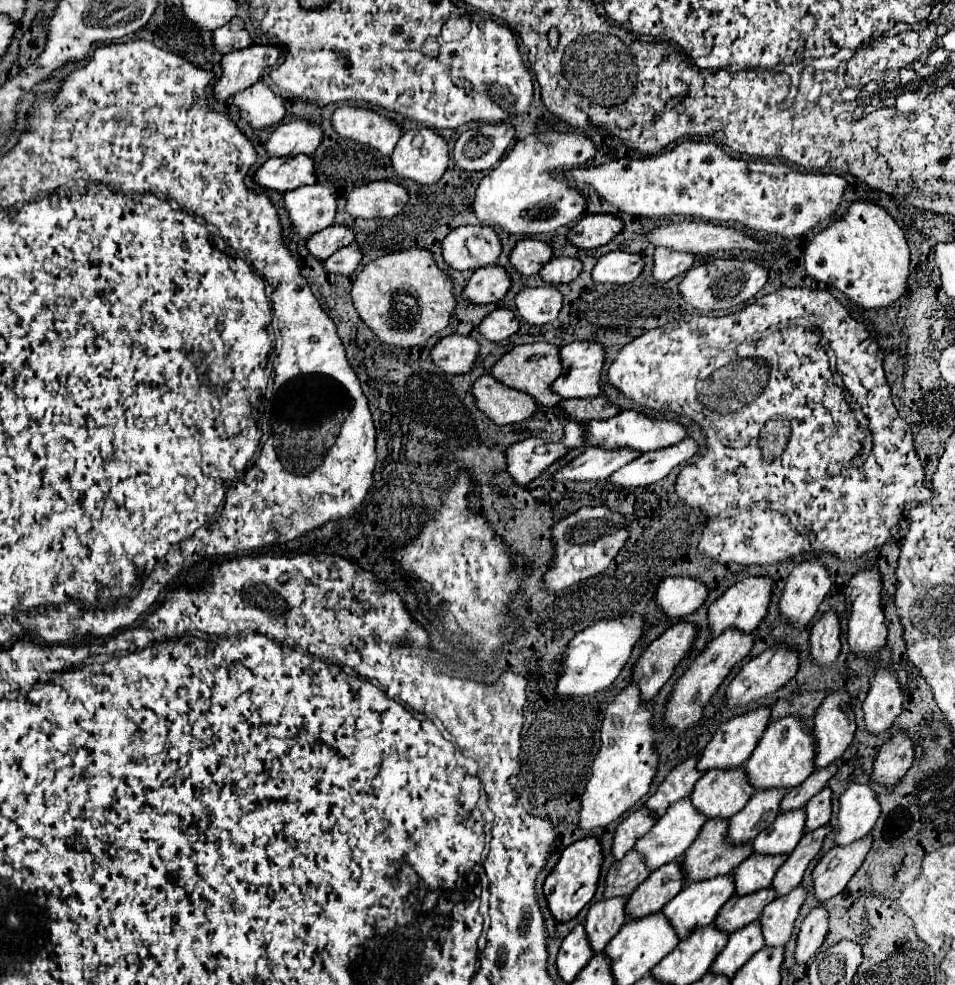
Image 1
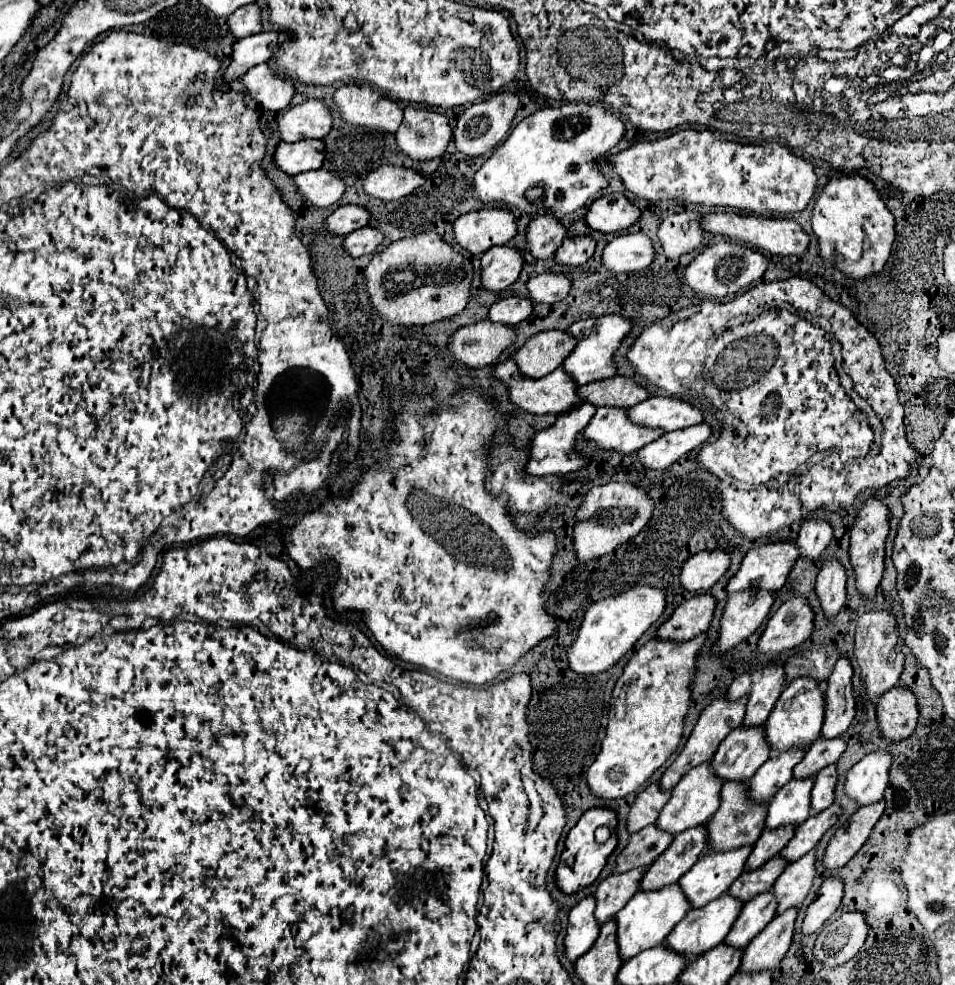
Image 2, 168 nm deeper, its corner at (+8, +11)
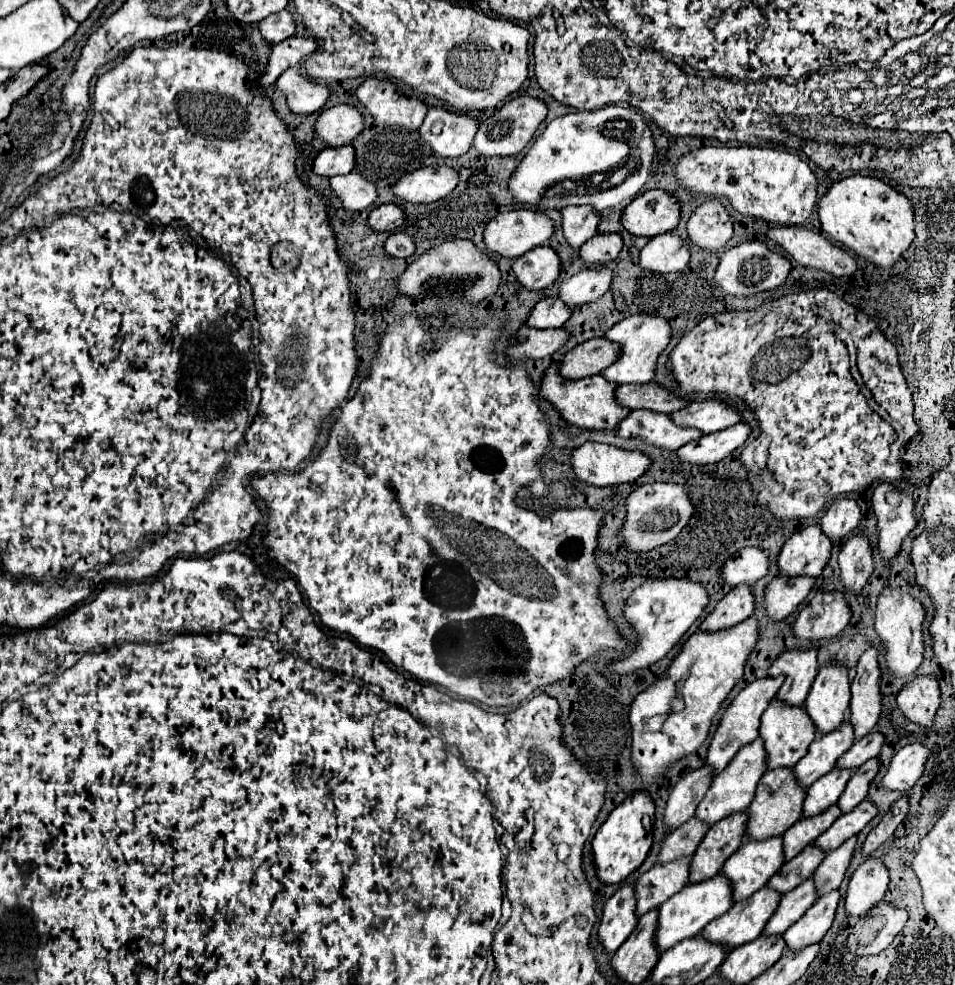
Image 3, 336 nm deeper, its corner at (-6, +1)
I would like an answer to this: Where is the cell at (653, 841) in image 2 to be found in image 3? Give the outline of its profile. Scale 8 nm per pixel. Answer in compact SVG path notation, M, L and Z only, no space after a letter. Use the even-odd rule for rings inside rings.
M691 818L685 826L675 828L661 844L659 862L665 864L665 862L671 862L671 860L681 858L681 856L695 854L699 842L707 834L707 830L709 830L709 824L699 820L699 818Z

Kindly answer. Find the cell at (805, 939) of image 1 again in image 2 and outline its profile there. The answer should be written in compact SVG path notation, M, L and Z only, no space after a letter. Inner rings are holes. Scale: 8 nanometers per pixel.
M825 878L825 882L821 884L817 898L807 906L805 910L805 918L801 924L801 932L803 936L815 934L829 918L831 914L837 910L837 906L841 904L843 898L843 884L837 878Z

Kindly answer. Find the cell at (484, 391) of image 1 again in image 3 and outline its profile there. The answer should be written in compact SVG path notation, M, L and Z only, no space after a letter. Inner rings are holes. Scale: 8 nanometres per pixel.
M553 364L545 372L545 376L543 376L541 396L545 400L549 400L561 412L561 416L567 422L571 422L571 424L575 424L579 428L587 428L587 430L613 430L631 412L629 408L621 406L615 400L615 388L617 388L617 384L605 380L603 376L589 376L589 378L583 378L583 380L563 378L559 374L559 364Z

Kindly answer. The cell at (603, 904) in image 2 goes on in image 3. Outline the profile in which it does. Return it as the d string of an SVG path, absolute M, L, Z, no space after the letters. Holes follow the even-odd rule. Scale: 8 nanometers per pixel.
M691 856L677 858L667 864L655 864L637 880L637 914L645 914L651 908L661 906L673 894L677 894L689 882Z

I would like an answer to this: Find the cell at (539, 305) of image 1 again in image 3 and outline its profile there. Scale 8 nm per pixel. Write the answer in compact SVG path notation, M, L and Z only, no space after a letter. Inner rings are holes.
M585 268L561 284L559 296L569 306L595 302L609 290L611 280L613 280L613 270L609 268L589 268L589 270Z

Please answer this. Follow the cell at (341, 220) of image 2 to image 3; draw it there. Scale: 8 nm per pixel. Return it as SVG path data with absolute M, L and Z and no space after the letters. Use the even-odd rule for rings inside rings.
M383 204L369 214L369 222L371 222L373 230L393 232L405 222L405 212L397 204Z

